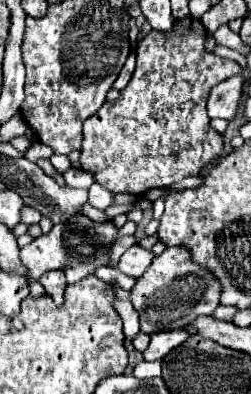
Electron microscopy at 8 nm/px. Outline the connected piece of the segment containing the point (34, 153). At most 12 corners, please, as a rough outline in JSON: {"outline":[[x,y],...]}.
{"outline":[[39,141],[27,150],[24,157],[31,162],[50,159],[53,151]]}

